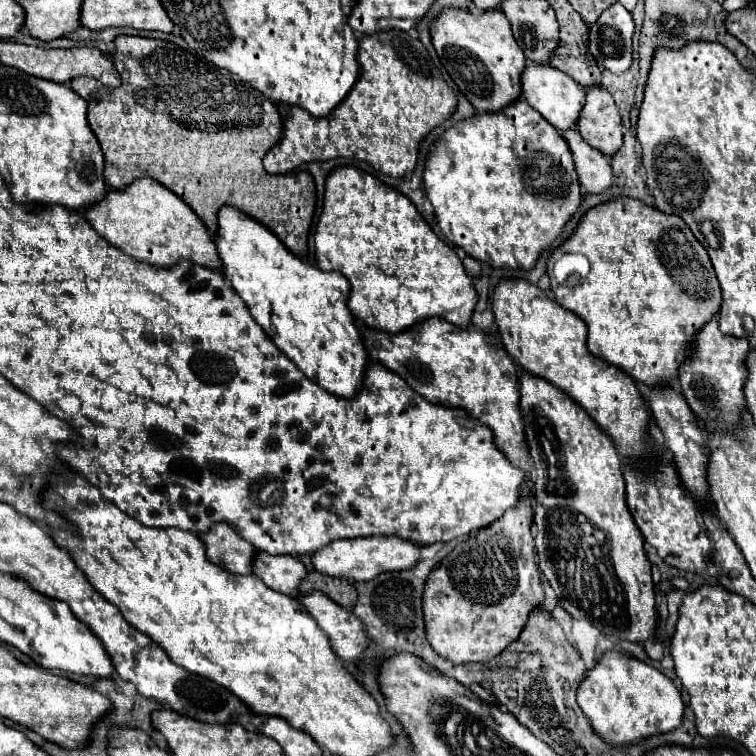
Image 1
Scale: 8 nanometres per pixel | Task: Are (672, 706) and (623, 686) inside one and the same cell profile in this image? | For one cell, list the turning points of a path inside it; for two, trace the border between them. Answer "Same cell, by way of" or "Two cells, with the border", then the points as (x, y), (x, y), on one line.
Same cell, by way of (647, 700)

